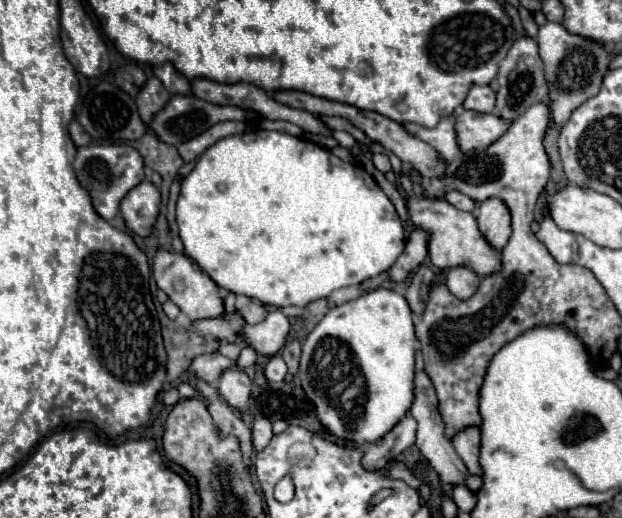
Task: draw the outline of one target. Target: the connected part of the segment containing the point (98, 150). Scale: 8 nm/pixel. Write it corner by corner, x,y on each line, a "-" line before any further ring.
91,144
91,146
83,146
83,148
77,150
73,168
75,168
79,184
89,192
95,212
105,220
111,220
119,212
119,202
123,200
123,196
131,188
141,184
143,178
145,178
143,164
141,164
141,154
129,144
107,144
107,146

